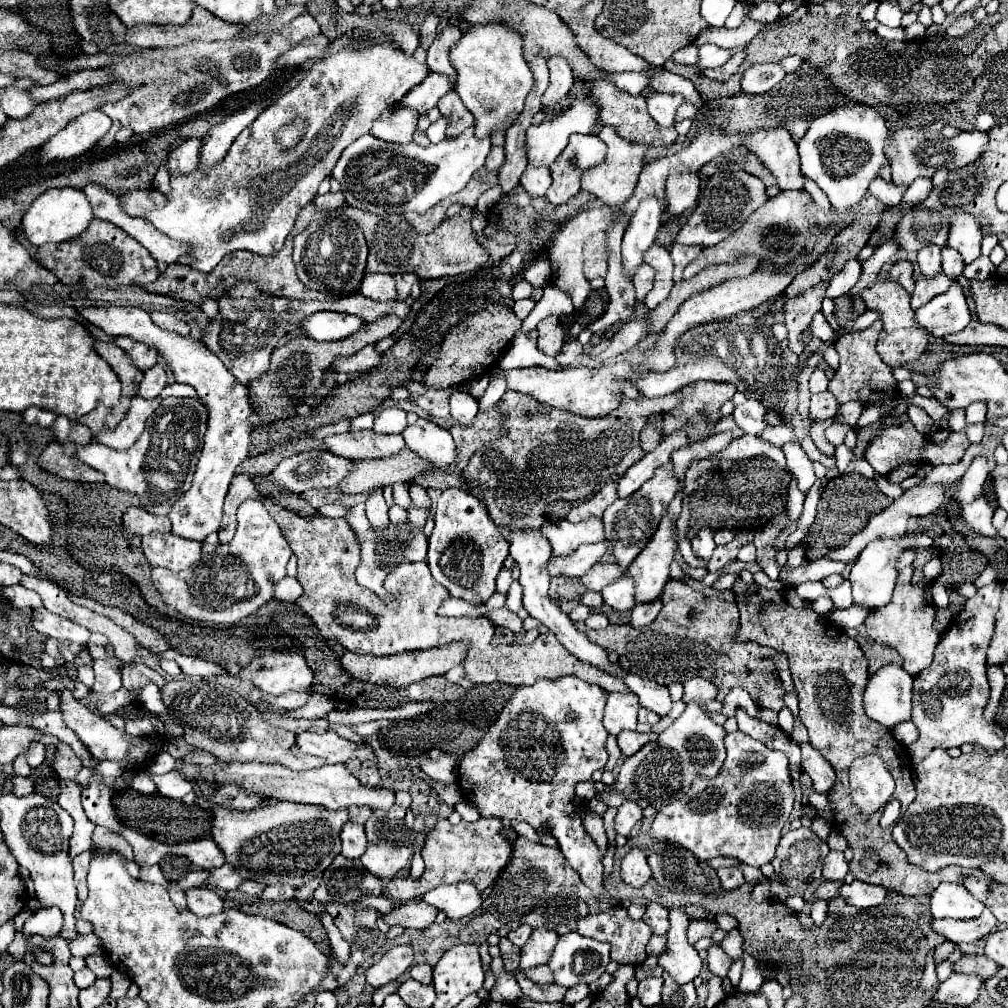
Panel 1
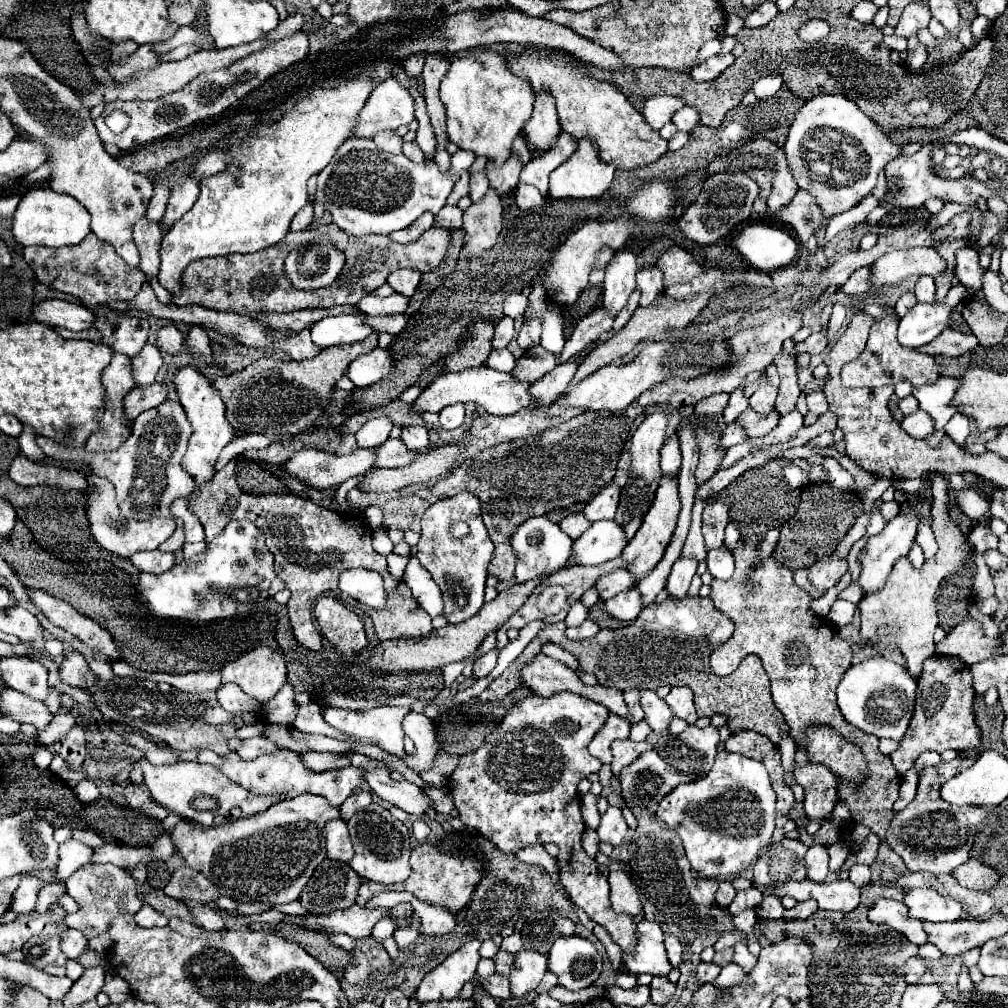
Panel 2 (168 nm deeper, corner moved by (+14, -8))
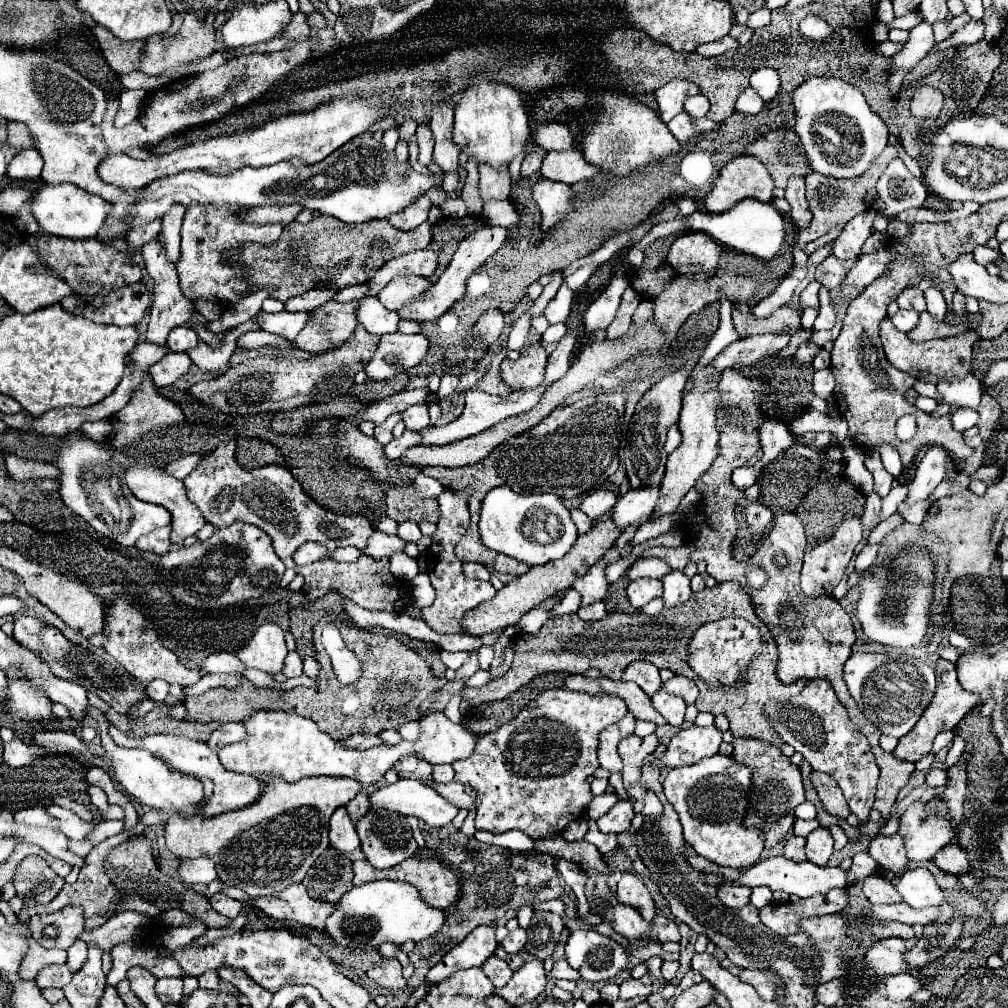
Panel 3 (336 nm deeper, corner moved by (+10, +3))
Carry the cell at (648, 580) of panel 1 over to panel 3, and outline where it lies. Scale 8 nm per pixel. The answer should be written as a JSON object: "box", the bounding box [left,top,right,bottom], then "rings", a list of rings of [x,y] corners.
{"box":[652,362,720,516],"rings":[[[696,362],[694,370],[692,370],[692,376],[690,376],[692,388],[688,388],[686,394],[684,394],[684,406],[682,406],[680,420],[678,420],[678,430],[682,434],[682,442],[672,454],[668,454],[666,472],[664,472],[664,480],[662,480],[662,486],[660,486],[660,498],[654,506],[652,516],[672,514],[678,508],[684,494],[696,484],[696,480],[716,460],[716,454],[718,454],[716,412],[718,412],[720,394],[718,394],[718,380],[714,380],[714,376],[716,376],[714,362],[708,362],[706,366],[700,366],[700,362]]]}

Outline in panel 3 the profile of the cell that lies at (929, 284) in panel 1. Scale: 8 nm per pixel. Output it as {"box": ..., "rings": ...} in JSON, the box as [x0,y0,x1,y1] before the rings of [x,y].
{"box":[896,286,926,312],"rings":[[[916,286],[906,288],[898,298],[896,298],[900,308],[912,308],[916,312],[924,312],[926,310],[926,302],[924,302],[924,292]]]}

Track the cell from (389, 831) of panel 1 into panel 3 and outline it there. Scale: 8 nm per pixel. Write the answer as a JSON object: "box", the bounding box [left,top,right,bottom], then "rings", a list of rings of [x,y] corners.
{"box":[356,810,418,868],"rings":[[[368,810],[368,814],[364,814],[358,824],[356,824],[358,836],[362,840],[362,852],[366,854],[368,862],[374,868],[392,868],[400,862],[404,862],[406,858],[414,856],[418,846],[416,840],[412,836],[412,828],[408,824],[408,818],[396,812],[388,812],[388,810]]]}

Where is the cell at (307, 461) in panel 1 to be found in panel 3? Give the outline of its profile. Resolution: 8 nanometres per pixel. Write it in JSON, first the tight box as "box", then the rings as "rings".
{"box":[374,414,402,446],"rings":[[[392,414],[392,416],[388,416],[382,424],[378,424],[376,426],[376,432],[374,432],[374,438],[384,446],[384,444],[388,444],[390,440],[392,440],[392,428],[394,428],[394,424],[396,422],[400,422],[402,420],[402,414]]]}

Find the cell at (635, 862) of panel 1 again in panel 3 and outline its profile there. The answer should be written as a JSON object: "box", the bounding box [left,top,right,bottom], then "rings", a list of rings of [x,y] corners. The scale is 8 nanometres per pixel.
{"box":[618,874,656,920],"rings":[[[622,874],[622,880],[618,882],[618,898],[620,902],[636,908],[644,920],[652,920],[656,916],[656,906],[650,896],[650,890],[636,874]]]}

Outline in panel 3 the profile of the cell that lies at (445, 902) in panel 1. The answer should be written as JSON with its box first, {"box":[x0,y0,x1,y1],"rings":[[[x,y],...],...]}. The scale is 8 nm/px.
{"box":[324,880,444,950],"rings":[[[378,880],[364,886],[354,886],[340,902],[334,904],[334,914],[326,918],[324,932],[336,940],[340,946],[354,950],[378,948],[384,942],[404,944],[408,940],[420,942],[422,938],[432,936],[444,924],[444,914],[438,908],[426,906],[418,896],[416,888],[404,882]]]}

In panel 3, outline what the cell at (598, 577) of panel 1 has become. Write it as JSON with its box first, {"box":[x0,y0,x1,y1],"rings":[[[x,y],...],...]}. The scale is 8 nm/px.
{"box":[628,558,672,580],"rings":[[[640,558],[638,562],[634,562],[628,570],[628,578],[630,580],[636,580],[636,578],[642,578],[642,576],[648,576],[648,578],[664,578],[664,574],[670,574],[672,568],[660,560],[660,558]]]}

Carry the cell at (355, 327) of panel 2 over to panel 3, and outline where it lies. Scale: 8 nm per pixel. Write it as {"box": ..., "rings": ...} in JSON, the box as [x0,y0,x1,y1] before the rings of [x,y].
{"box":[356,296,400,336],"rings":[[[366,296],[360,302],[356,316],[358,316],[360,324],[370,334],[376,334],[376,336],[382,336],[388,332],[398,332],[398,326],[400,326],[400,316],[396,312],[386,310],[376,298],[370,298],[370,296]]]}

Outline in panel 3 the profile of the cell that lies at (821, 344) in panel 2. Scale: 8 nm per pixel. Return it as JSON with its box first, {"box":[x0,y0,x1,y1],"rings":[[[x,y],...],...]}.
{"box":[714,334,790,374],"rings":[[[760,334],[760,336],[740,338],[714,358],[716,372],[722,374],[722,370],[726,368],[752,366],[752,362],[758,362],[764,356],[774,354],[778,350],[784,350],[788,342],[790,342],[790,334]]]}

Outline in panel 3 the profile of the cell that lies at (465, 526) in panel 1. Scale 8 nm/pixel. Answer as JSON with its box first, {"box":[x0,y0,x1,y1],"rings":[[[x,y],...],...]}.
{"box":[422,490,496,634],"rings":[[[444,490],[444,494],[438,498],[438,506],[440,506],[440,520],[438,520],[436,532],[432,534],[432,546],[428,550],[428,570],[426,570],[430,576],[430,582],[436,590],[436,600],[432,606],[422,608],[422,616],[424,616],[426,624],[440,634],[460,634],[462,632],[460,622],[462,622],[464,614],[474,610],[482,602],[492,600],[496,590],[490,582],[468,580],[462,574],[462,562],[454,554],[458,540],[468,532],[468,526],[470,526],[468,490],[460,490],[460,492]]]}

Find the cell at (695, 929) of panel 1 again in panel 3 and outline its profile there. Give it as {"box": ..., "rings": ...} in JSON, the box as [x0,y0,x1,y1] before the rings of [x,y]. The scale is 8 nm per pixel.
{"box":[652,916,680,942],"rings":[[[656,916],[652,920],[652,936],[658,942],[680,942],[678,926],[670,918],[664,918],[664,916]]]}

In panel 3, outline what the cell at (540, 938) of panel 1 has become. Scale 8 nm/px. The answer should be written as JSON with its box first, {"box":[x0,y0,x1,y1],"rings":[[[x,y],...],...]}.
{"box":[494,958,546,1006],"rings":[[[534,958],[526,962],[518,972],[514,972],[512,980],[504,988],[496,988],[494,994],[504,998],[510,1006],[522,1006],[526,1002],[534,1002],[546,988],[546,970],[544,962]]]}

